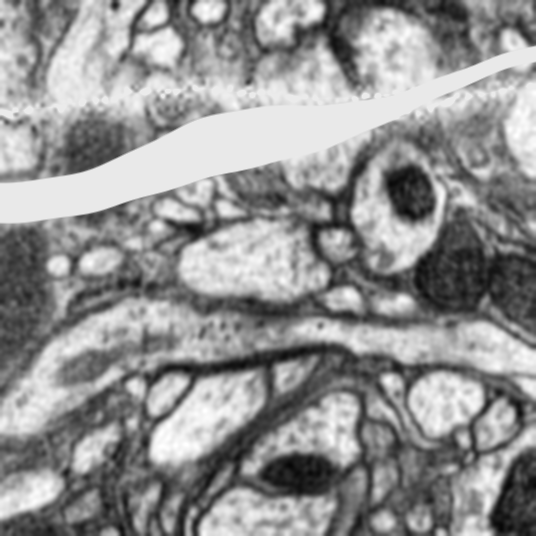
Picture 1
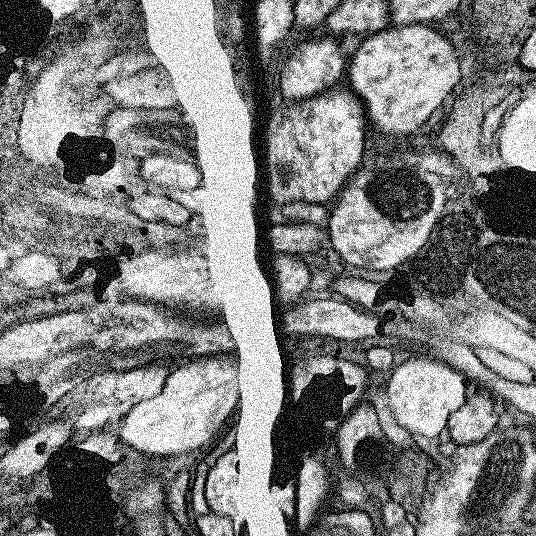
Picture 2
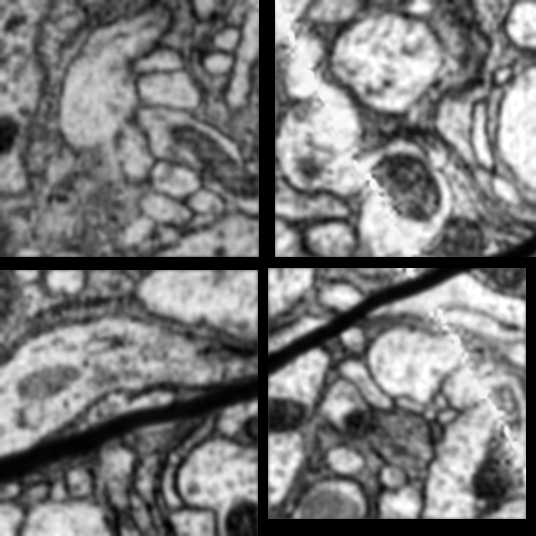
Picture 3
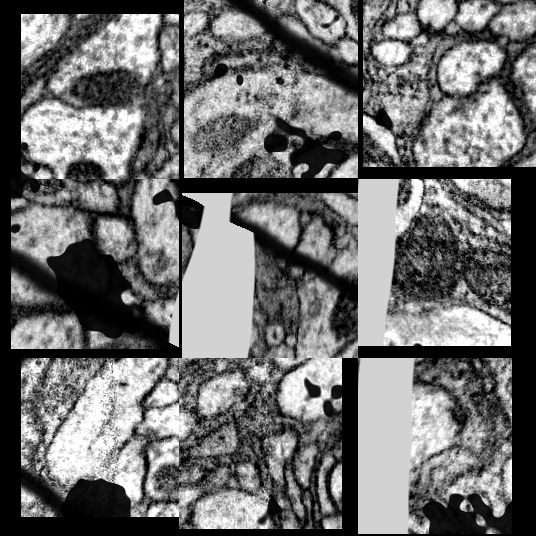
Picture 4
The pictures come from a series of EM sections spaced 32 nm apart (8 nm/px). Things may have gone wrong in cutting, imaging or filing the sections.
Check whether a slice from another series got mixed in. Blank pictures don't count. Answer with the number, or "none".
none

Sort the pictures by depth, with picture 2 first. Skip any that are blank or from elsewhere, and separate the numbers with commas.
2, 3, 4, 1

